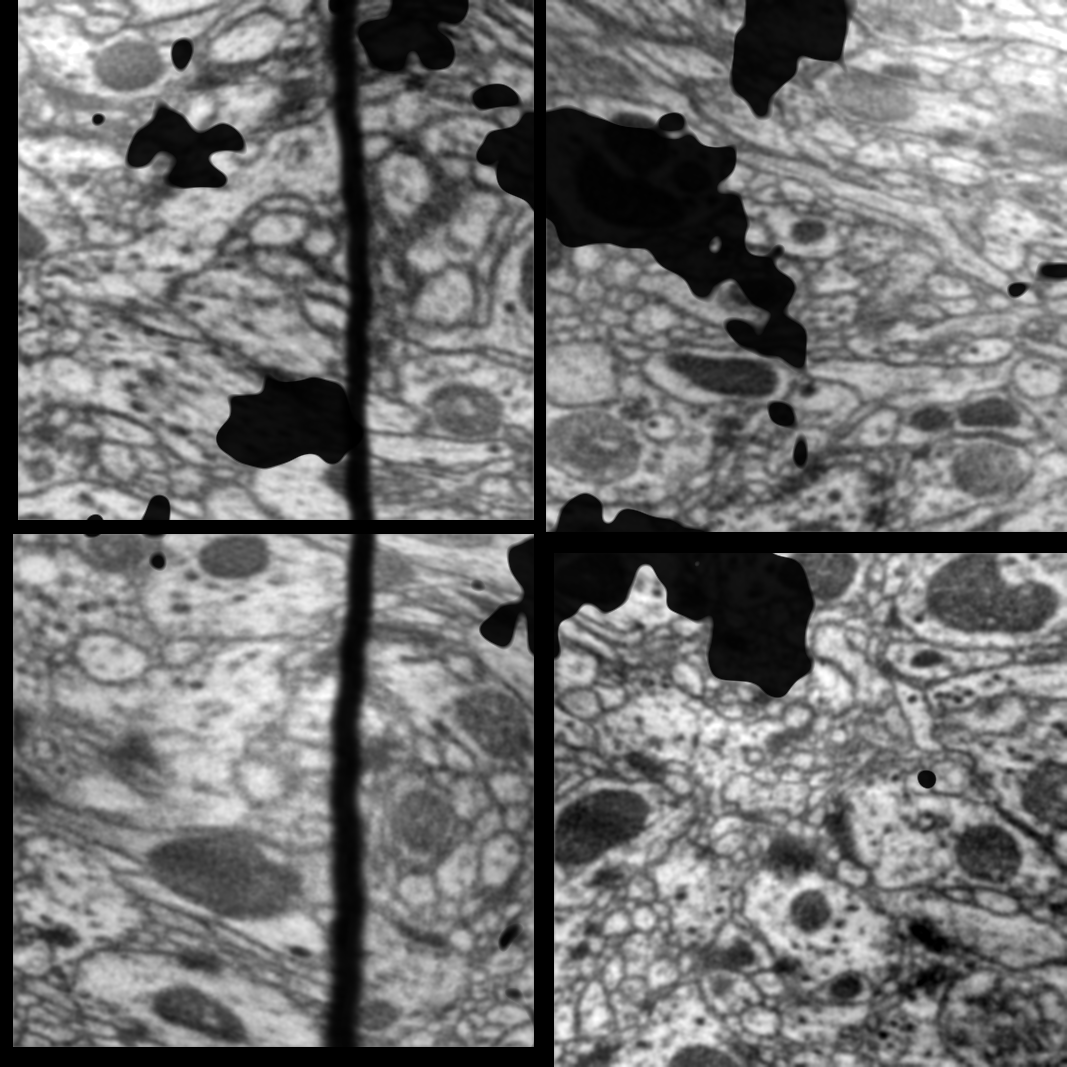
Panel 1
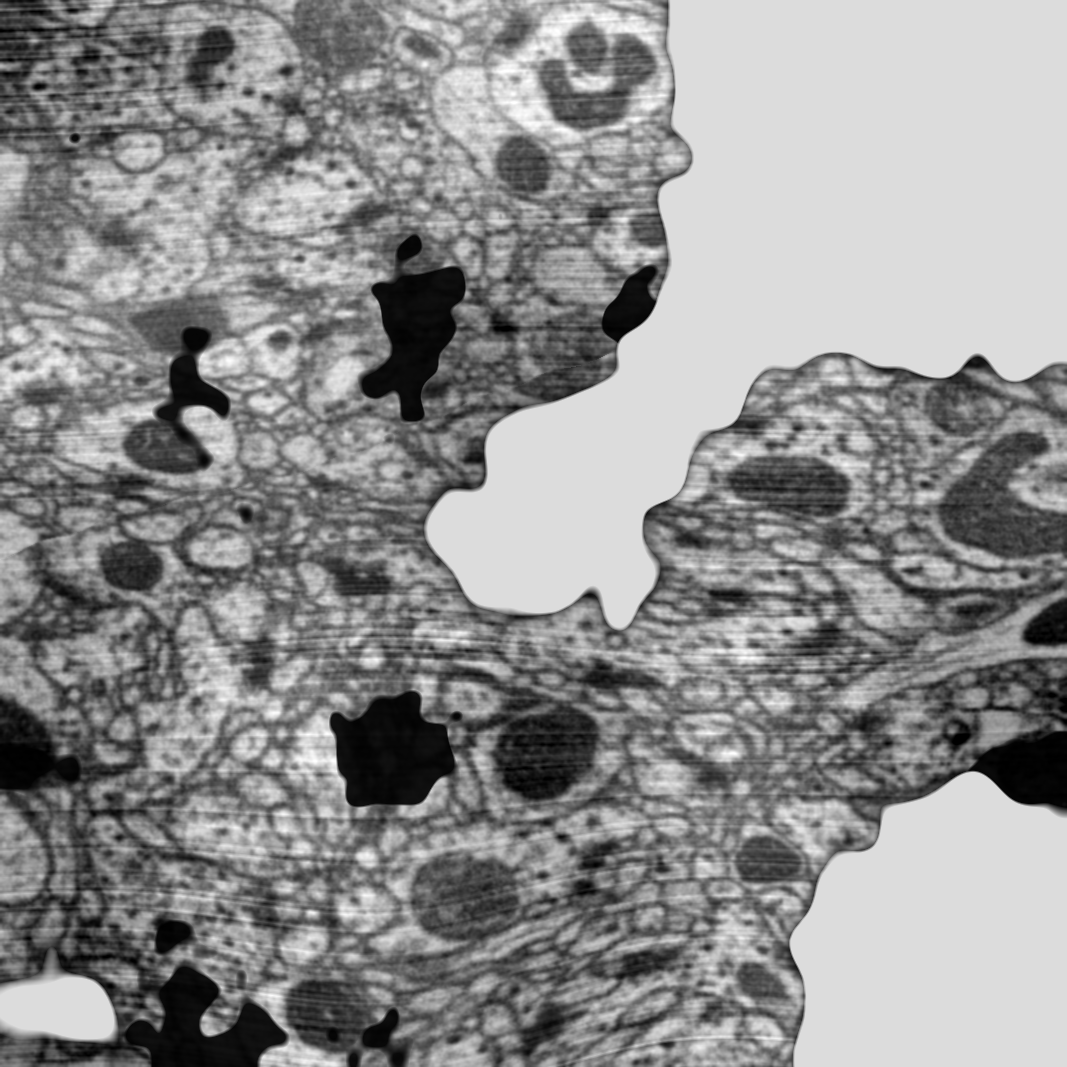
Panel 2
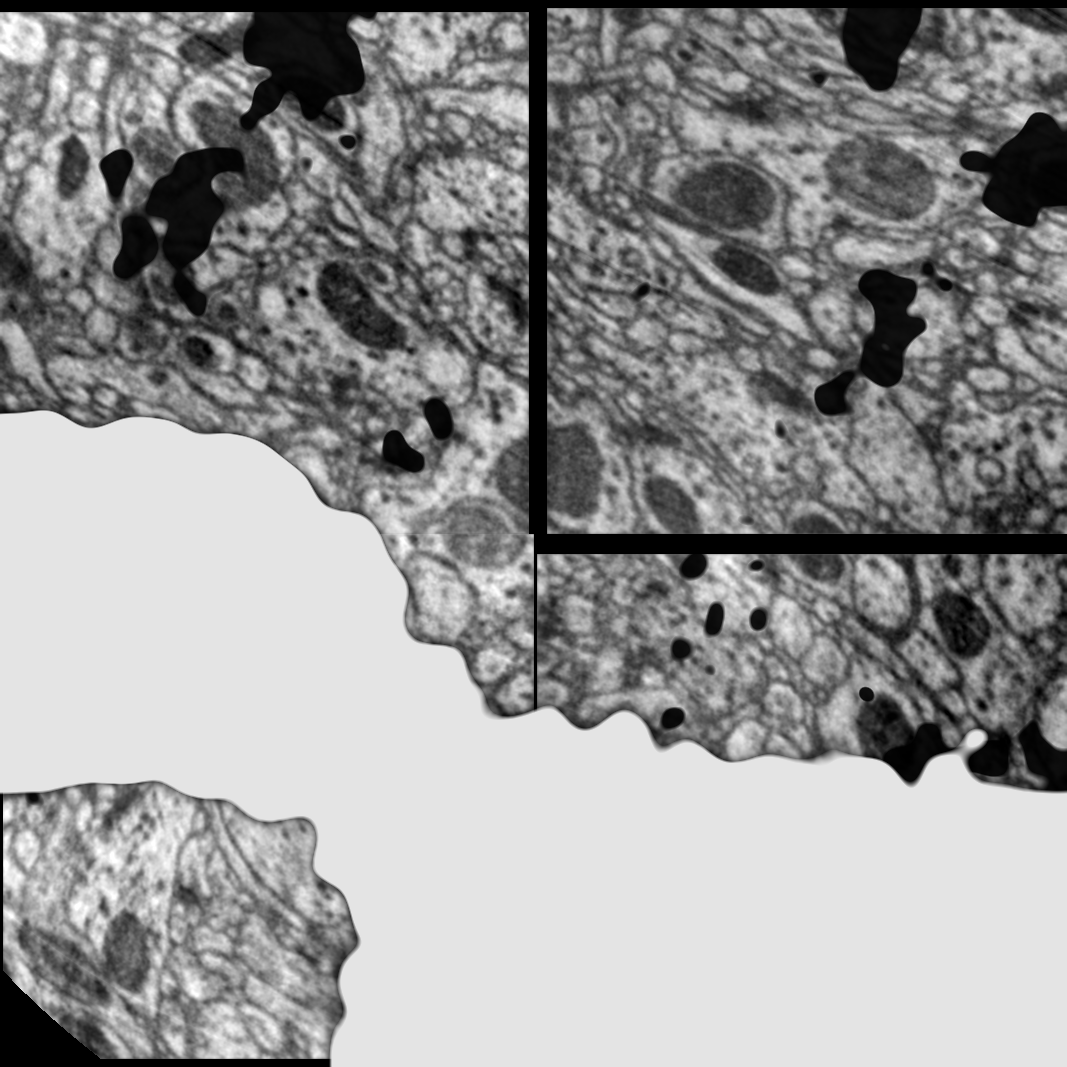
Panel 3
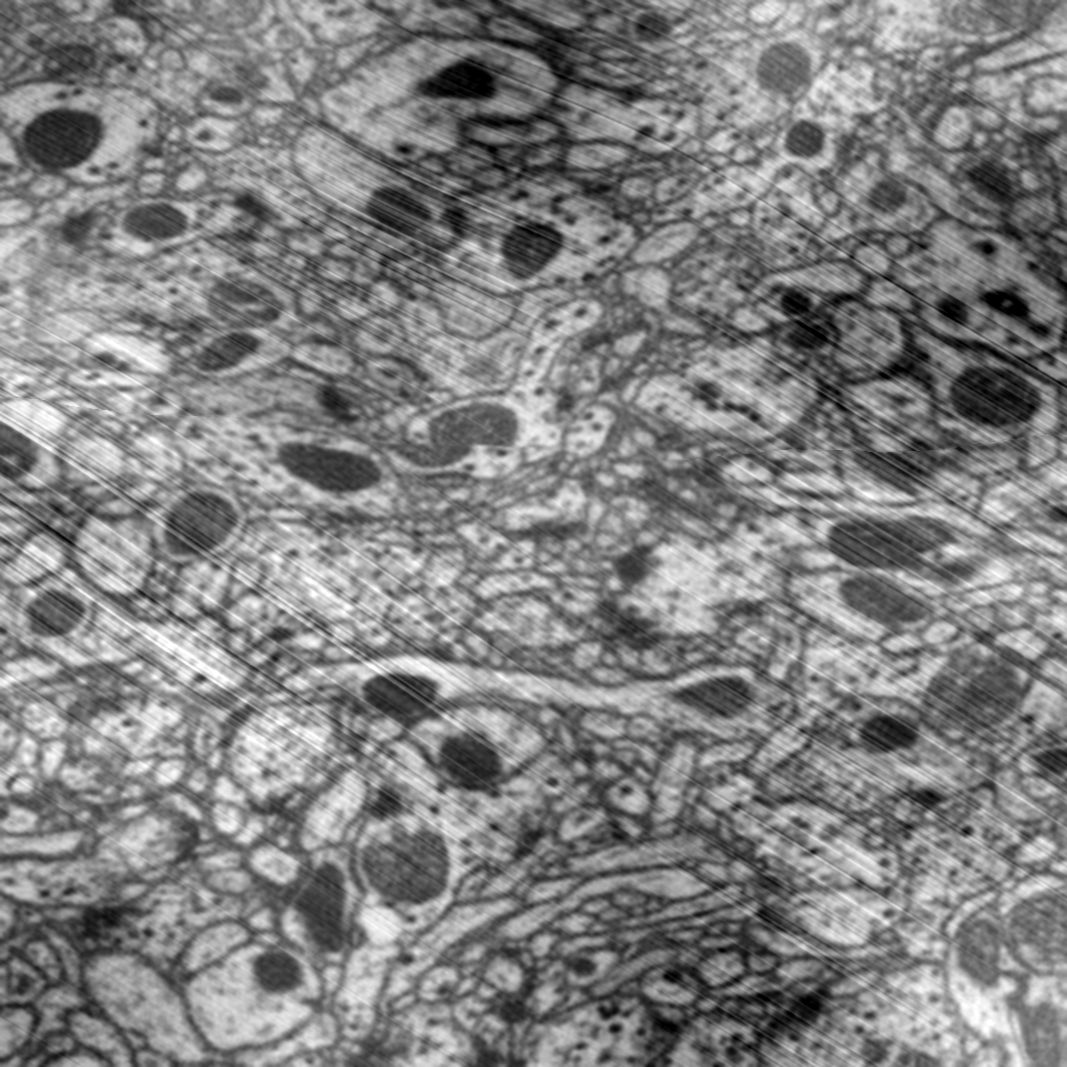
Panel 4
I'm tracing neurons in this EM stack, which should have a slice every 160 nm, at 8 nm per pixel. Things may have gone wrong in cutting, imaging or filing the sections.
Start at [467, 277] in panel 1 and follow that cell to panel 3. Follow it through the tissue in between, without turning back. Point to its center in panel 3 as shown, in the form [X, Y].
[869, 253]

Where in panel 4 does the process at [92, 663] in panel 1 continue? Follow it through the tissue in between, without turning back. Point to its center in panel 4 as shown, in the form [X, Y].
[13, 212]

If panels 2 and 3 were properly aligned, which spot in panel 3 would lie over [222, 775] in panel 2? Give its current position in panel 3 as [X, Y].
[1022, 373]

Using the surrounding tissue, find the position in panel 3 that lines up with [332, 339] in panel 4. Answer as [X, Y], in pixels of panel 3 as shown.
[597, 675]

